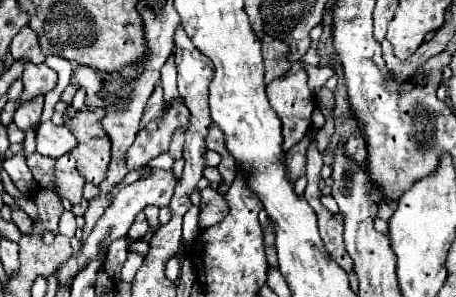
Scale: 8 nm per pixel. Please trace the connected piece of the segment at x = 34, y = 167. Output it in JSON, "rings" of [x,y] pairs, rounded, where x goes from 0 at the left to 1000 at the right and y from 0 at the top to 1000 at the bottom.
{"rings":[[[72,512],[72,519],[59,525],[59,559],[72,579],[72,599],[90,626],[116,633],[116,552],[121,552],[116,532],[99,532],[99,525],[81,519],[81,512]]]}

